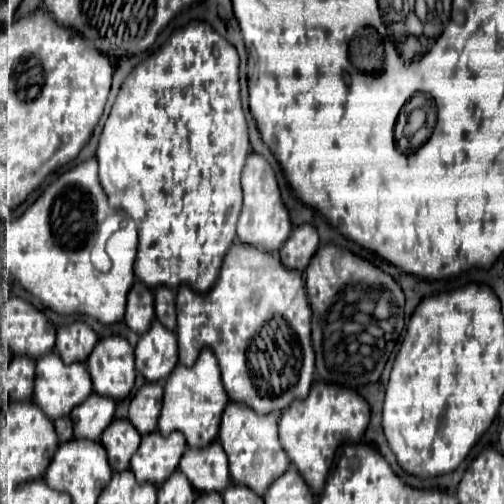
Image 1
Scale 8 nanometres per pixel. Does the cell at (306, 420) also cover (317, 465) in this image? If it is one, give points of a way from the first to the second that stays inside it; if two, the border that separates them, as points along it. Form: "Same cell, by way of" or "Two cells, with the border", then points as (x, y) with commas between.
Same cell, by way of (312, 452), (319, 462)

